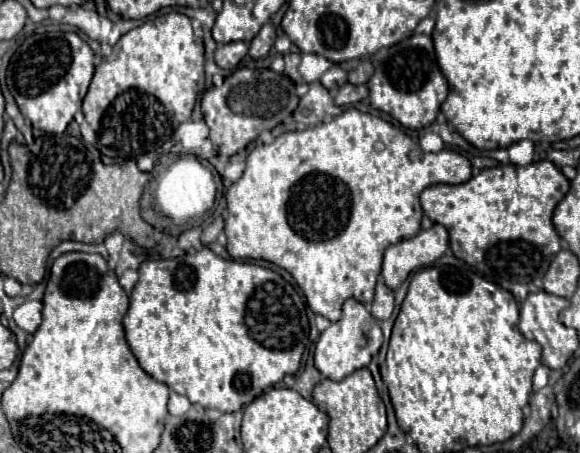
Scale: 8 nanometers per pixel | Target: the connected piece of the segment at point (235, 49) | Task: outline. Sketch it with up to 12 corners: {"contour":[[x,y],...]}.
{"contour":[[246,42],[218,44],[216,64],[234,70],[248,54]]}

